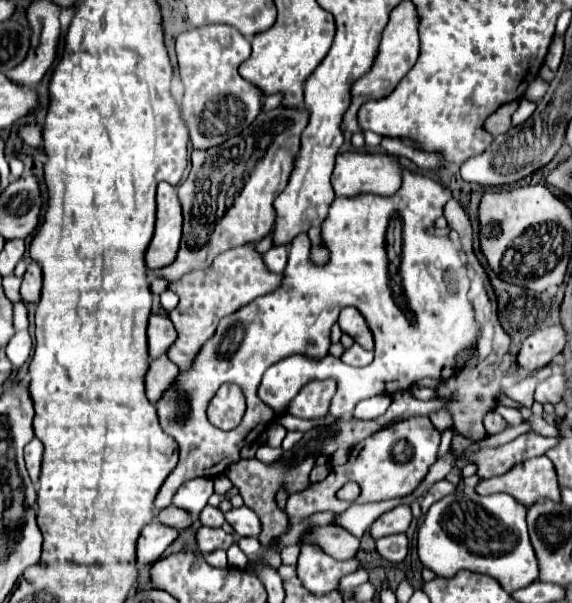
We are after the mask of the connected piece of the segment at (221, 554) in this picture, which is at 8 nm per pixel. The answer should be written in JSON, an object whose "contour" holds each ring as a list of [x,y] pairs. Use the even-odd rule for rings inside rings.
{"contour":[[[216,550],[206,556],[206,561],[211,566],[218,568],[225,568],[228,565],[226,552],[223,550]]]}

